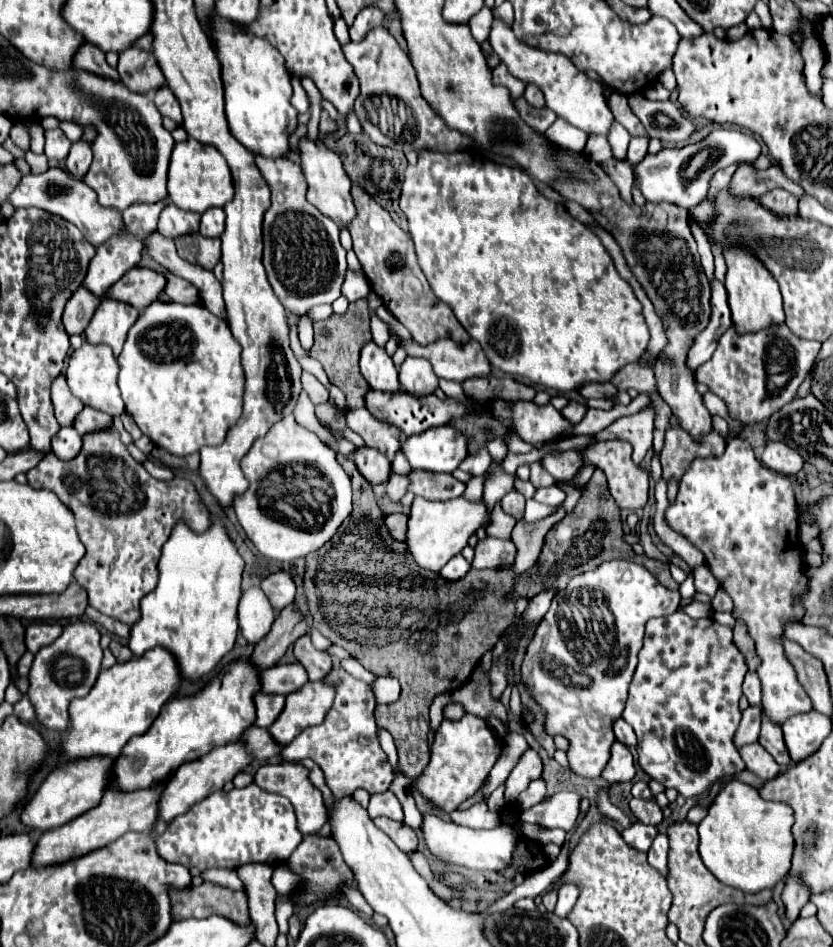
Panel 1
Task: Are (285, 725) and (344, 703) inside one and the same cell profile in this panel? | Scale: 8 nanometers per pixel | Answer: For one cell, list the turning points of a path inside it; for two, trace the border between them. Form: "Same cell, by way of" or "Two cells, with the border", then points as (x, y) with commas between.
Two cells, with the border (286, 746), (301, 731), (320, 725), (325, 720), (325, 715), (333, 706), (336, 695), (336, 684), (326, 679)

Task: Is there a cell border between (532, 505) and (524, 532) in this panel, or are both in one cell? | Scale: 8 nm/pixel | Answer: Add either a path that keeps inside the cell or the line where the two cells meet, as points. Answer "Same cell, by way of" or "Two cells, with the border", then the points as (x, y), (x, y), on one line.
Two cells, with the border (523, 519), (525, 521), (528, 521), (529, 523), (541, 521), (541, 519), (546, 519), (547, 517), (554, 515), (558, 511), (558, 506)

